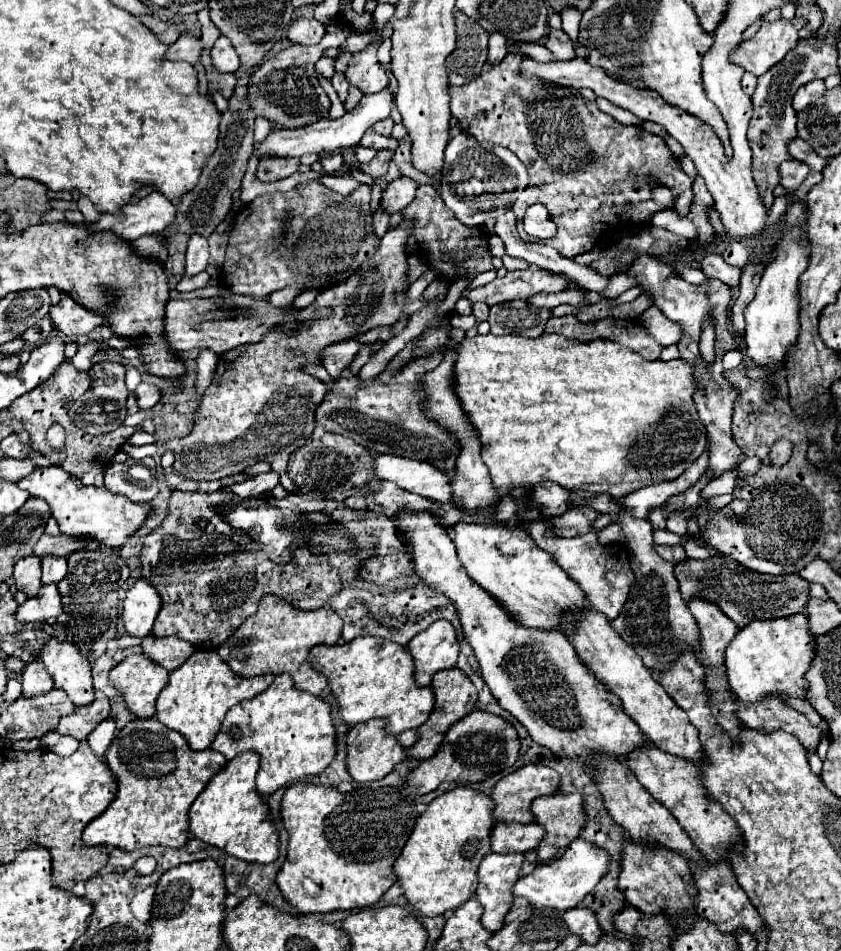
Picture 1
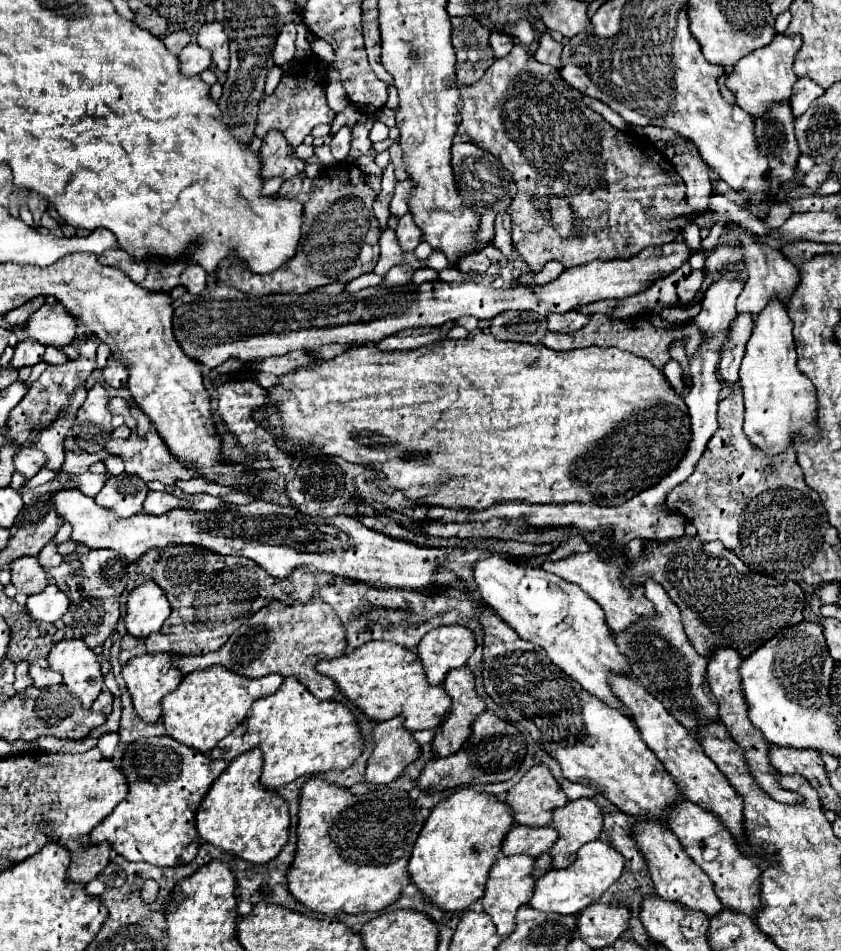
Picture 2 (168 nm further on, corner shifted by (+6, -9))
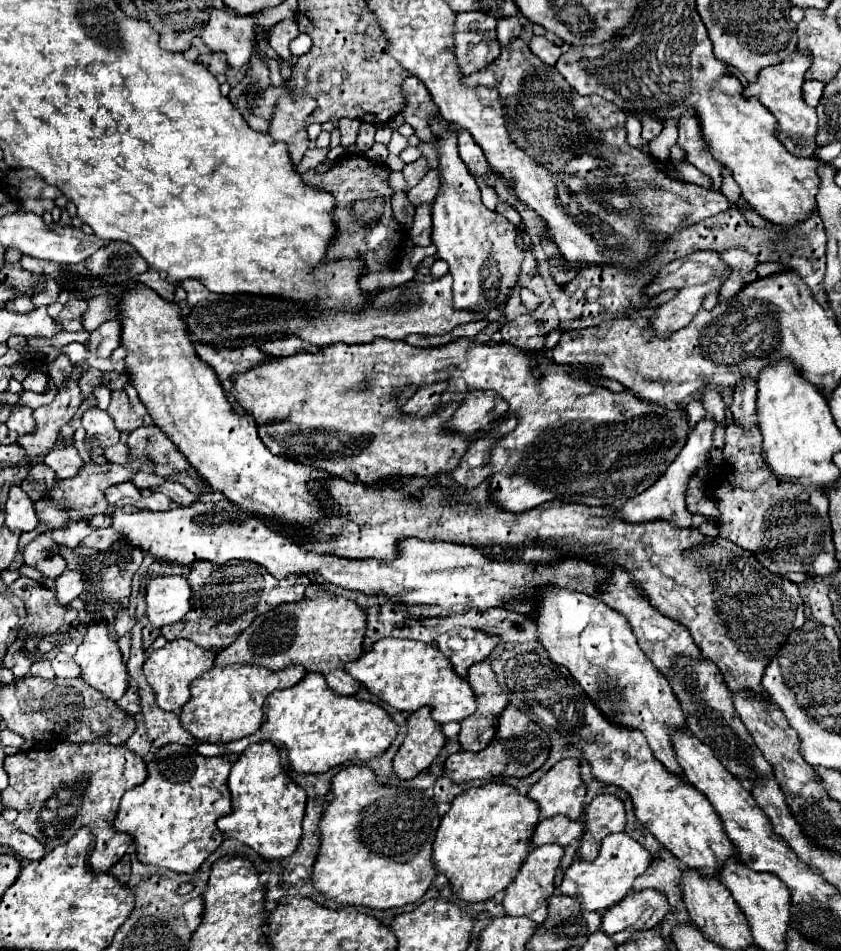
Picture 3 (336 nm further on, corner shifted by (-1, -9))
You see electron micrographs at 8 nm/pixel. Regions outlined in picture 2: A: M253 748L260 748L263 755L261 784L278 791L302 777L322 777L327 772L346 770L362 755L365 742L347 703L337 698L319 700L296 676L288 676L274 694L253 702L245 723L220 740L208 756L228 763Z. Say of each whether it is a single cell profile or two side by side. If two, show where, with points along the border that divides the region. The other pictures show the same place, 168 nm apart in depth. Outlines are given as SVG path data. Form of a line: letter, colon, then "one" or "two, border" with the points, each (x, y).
A: one

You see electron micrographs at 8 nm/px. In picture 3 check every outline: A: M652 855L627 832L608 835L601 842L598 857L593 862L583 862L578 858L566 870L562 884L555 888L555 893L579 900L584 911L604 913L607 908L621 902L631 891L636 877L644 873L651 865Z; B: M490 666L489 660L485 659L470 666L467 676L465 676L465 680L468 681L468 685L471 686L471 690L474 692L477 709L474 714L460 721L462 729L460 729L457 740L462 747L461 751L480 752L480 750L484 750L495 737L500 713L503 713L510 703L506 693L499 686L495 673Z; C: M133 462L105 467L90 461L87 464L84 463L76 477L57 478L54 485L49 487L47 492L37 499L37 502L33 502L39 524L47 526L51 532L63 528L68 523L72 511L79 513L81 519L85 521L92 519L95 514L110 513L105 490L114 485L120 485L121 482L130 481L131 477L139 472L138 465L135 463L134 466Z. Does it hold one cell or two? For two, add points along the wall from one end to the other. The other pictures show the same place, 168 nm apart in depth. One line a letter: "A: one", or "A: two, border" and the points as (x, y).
A: one
B: one
C: one

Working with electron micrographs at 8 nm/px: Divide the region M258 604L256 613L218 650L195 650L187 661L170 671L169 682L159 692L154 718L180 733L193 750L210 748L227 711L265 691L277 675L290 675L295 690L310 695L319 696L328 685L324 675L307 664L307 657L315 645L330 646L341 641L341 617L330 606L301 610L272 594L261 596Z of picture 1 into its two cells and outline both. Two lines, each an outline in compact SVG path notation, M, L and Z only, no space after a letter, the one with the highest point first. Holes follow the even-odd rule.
M277 595L261 596L256 613L250 615L227 642L218 647L218 655L239 677L288 674L295 690L319 696L327 687L327 679L307 664L309 650L315 645L336 645L341 641L343 621L330 606L301 610L291 606Z
M198 649L181 666L169 672L169 682L156 699L154 718L167 729L180 733L191 749L208 749L227 711L242 701L256 697L274 680L275 676L270 674L239 677L218 655L218 650Z

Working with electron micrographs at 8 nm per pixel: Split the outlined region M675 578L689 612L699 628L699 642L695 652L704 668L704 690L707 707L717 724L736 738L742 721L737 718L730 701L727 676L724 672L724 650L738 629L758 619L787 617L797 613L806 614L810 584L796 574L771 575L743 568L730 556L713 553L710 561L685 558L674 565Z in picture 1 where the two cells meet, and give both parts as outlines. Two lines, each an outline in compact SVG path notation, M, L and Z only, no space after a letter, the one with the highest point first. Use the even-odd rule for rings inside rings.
M713 553L710 561L685 558L674 565L674 572L685 602L691 597L708 598L740 627L758 619L806 614L810 584L796 574L771 575L750 571L720 553Z
M698 596L691 597L686 601L686 605L689 612L692 613L692 617L695 618L696 628L699 628L700 639L695 648L695 652L697 656L699 656L704 668L703 684L707 707L712 717L716 719L717 724L720 725L722 729L725 729L731 738L735 739L742 721L737 718L735 707L730 701L730 686L728 685L728 679L724 672L724 650L732 641L732 637L735 637L740 626L731 620L731 618L727 617L717 604L713 601L708 601L708 598Z

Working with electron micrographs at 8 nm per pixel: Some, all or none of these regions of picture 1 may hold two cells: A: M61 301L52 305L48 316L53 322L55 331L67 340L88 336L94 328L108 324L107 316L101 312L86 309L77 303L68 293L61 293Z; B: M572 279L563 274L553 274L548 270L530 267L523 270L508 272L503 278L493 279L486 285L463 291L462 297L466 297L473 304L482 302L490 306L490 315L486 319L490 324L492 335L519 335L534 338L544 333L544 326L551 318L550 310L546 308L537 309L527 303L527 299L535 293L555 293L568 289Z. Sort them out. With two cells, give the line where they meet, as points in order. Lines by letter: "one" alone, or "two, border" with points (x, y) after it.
A: one
B: two, border (526, 300), (516, 298), (490, 306)

